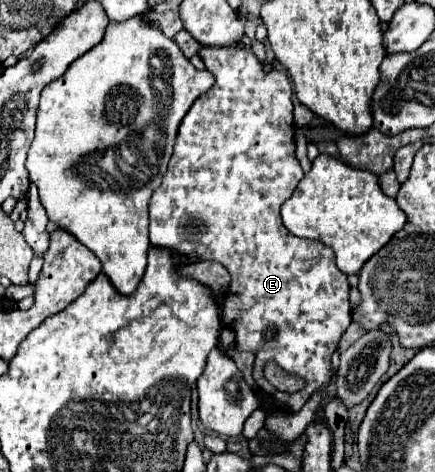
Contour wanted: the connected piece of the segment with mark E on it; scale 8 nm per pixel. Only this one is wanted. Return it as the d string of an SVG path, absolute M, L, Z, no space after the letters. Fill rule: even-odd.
M230 47L230 49L200 49L198 55L202 57L204 65L206 65L206 71L214 75L214 85L212 89L208 89L202 97L198 97L194 101L194 105L190 107L190 111L186 113L186 117L182 119L182 125L178 129L178 137L176 137L176 145L174 145L174 153L172 153L172 159L168 163L168 169L162 177L162 183L160 187L154 191L152 199L150 199L150 243L158 249L170 249L178 255L184 255L188 259L188 263L198 263L198 261L216 261L220 265L224 265L230 273L230 285L228 285L228 291L224 295L224 299L220 301L220 309L222 309L222 325L232 329L234 335L236 335L236 349L238 351L254 351L256 353L256 361L254 361L254 381L256 385L268 393L280 407L284 407L286 411L290 413L296 413L302 409L302 405L316 393L320 391L322 387L326 387L330 383L330 377L332 377L332 365L330 365L330 359L334 355L334 351L338 349L338 341L342 337L342 333L348 329L350 321L352 321L352 307L350 307L350 299L348 299L348 293L350 293L350 285L348 285L348 279L346 275L336 267L336 261L334 261L334 253L314 241L314 239L298 239L294 237L284 225L282 225L282 219L280 219L280 205L294 193L296 185L300 183L300 179L304 177L304 171L296 159L296 145L294 145L294 121L292 121L292 85L288 81L288 75L284 71L276 71L272 69L270 73L264 73L262 71L262 63L258 61L258 57L252 53L250 47ZM274 325L278 329L276 337L272 341L264 341L264 331L266 327ZM266 361L276 361L282 369L286 369L288 373L292 375L300 375L306 379L306 387L298 393L284 393L284 391L278 391L274 389L266 379L264 379L264 363Z

